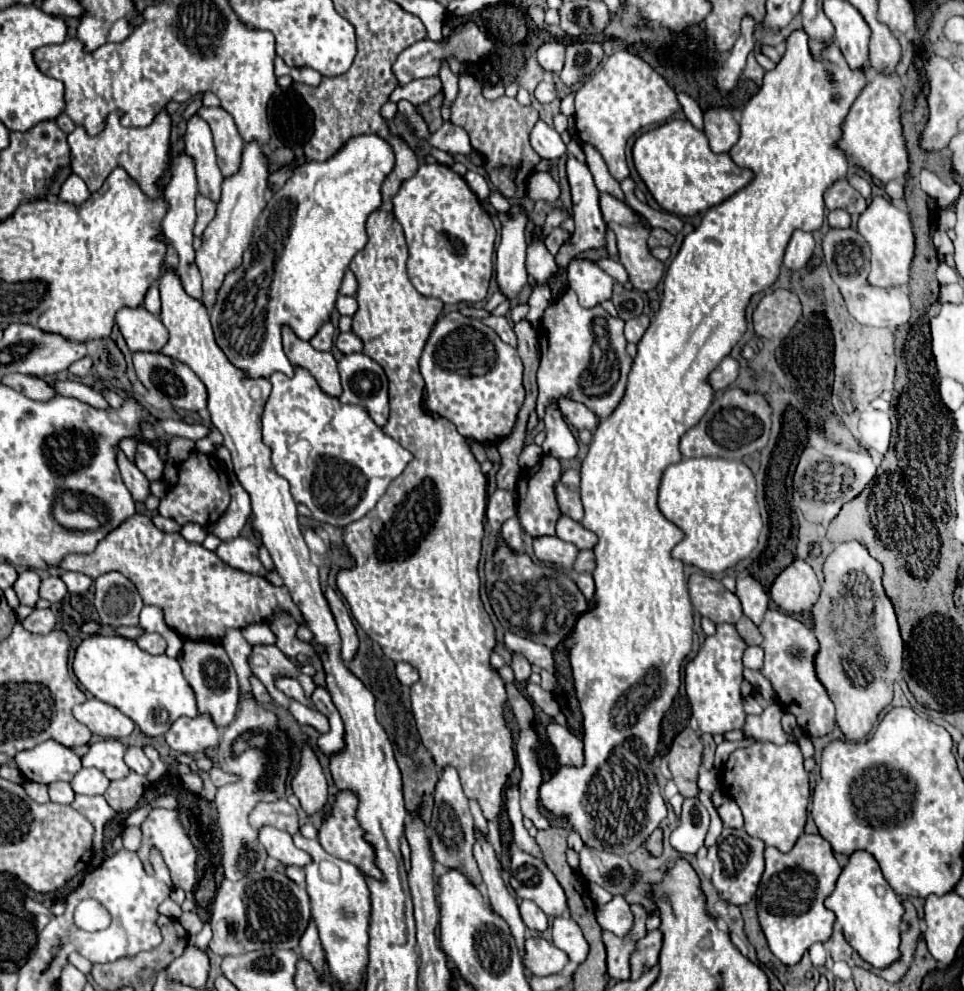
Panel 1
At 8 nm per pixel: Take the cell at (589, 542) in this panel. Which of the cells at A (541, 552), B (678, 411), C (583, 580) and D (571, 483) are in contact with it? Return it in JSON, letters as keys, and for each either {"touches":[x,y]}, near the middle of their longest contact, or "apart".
{"A":{"touches":[568,542]},"B":{"touches":[592,532]},"C":"apart","D":{"touches":[571,518]}}

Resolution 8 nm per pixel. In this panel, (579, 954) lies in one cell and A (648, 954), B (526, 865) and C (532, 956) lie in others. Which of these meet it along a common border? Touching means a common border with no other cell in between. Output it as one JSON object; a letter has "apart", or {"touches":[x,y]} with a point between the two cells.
{"A":"apart","B":{"touches":[559,916]},"C":{"touches":[559,948]}}

